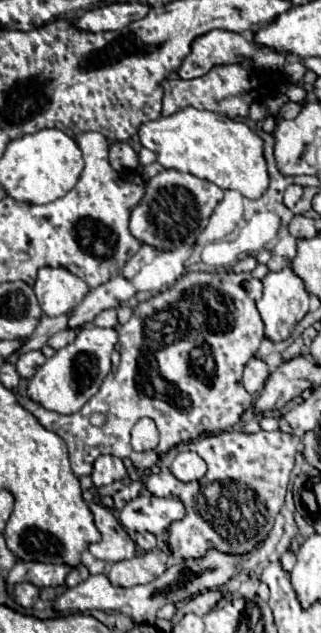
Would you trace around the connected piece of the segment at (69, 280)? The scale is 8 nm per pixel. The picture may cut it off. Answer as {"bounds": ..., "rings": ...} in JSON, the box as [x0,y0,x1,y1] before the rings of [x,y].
{"bounds":[34,267,90,317],"rings":[[[64,267],[38,269],[34,293],[48,317],[58,317],[72,311],[88,291],[90,287]]]}

